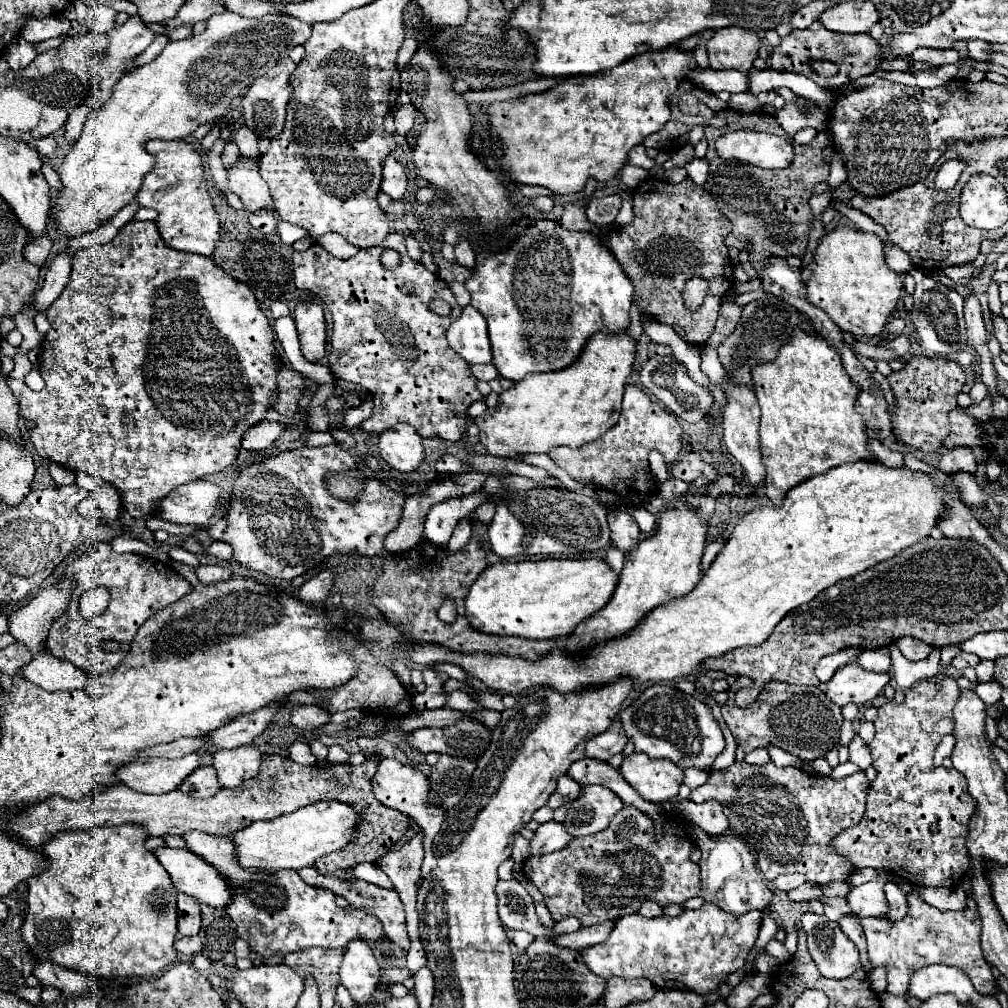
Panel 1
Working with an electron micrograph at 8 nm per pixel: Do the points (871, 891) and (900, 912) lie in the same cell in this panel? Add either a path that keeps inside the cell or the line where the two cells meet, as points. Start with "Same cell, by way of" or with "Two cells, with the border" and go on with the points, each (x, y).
Two cells, with the border (885, 917), (887, 912), (887, 900), (885, 894), (883, 893), (883, 885), (886, 882), (891, 881)

